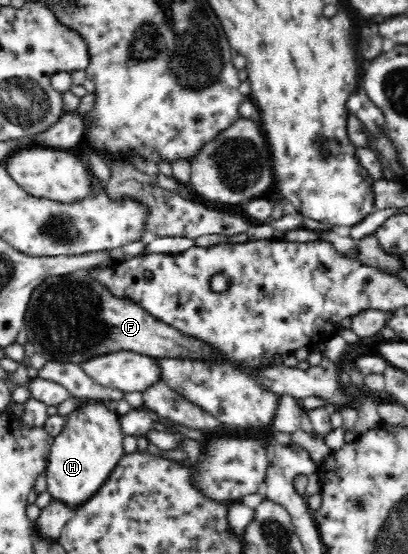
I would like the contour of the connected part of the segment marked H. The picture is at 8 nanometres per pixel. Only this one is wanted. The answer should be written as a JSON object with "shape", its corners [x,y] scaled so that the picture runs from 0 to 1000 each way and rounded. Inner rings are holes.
{"shape":[[[228,718],[191,720],[189,736],[159,751],[159,769],[132,787],[120,809],[113,884],[127,899],[152,903],[179,919],[223,899],[306,821],[304,785],[279,731],[267,735],[257,724]]]}

